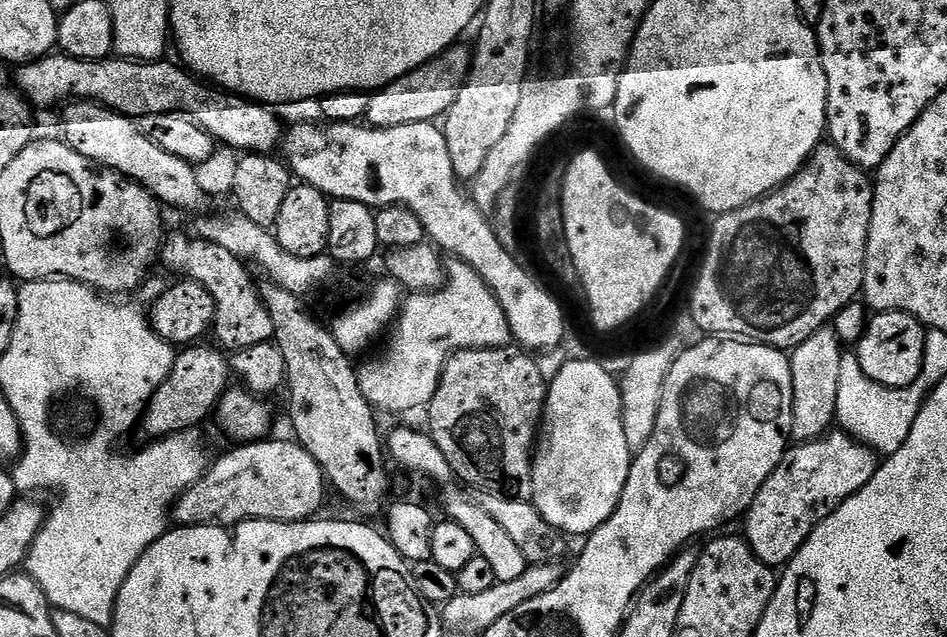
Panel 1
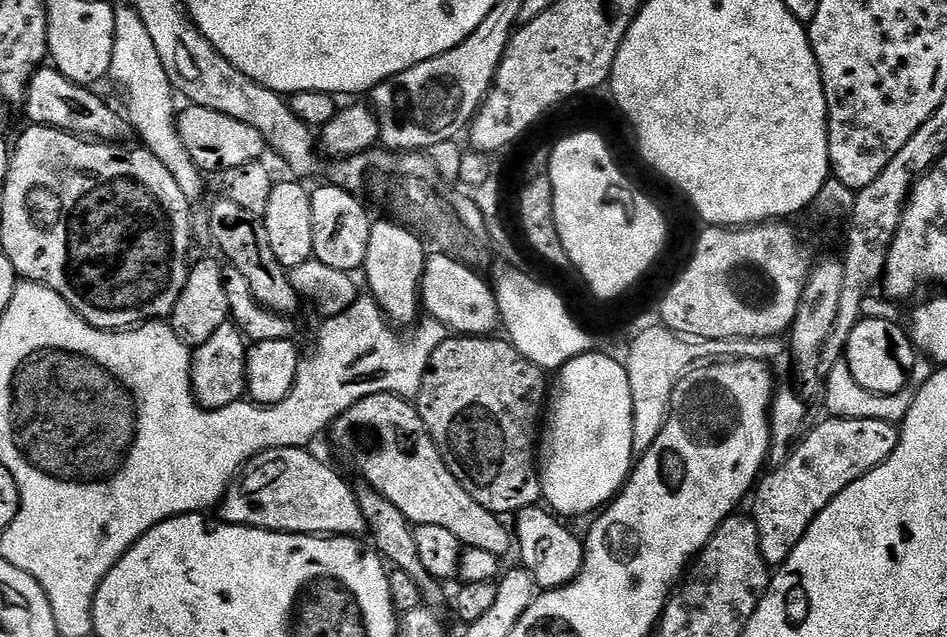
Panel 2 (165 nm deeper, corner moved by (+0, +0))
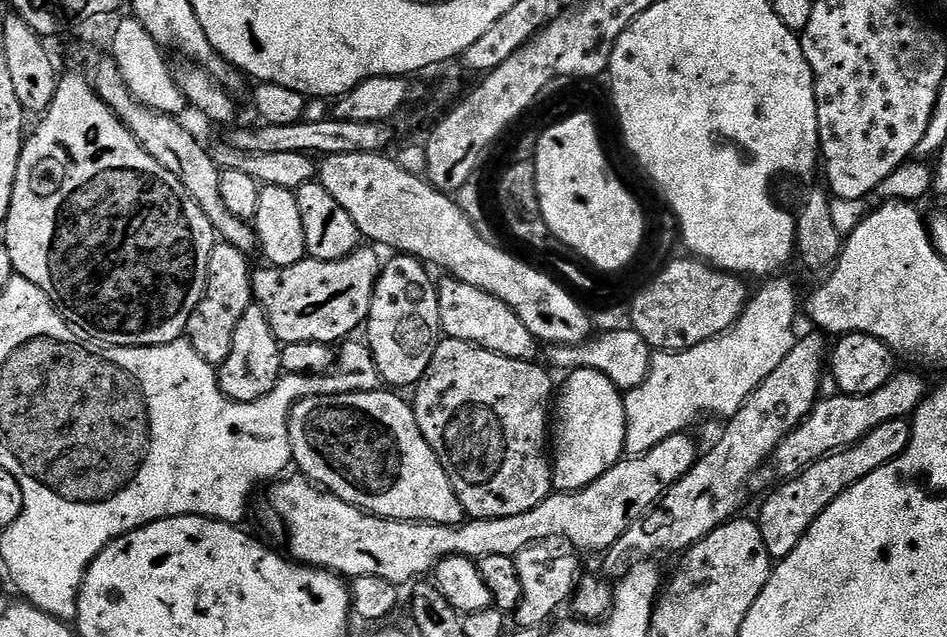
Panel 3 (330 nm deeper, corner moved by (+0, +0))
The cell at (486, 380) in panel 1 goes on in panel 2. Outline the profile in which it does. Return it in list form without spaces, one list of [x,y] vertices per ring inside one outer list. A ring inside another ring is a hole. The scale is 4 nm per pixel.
[[[457,336],[444,340],[428,363],[428,373],[414,403],[430,438],[442,454],[450,474],[458,478],[462,490],[497,514],[515,514],[541,503],[538,471],[538,433],[546,408],[545,369],[534,366],[507,339],[486,336]]]

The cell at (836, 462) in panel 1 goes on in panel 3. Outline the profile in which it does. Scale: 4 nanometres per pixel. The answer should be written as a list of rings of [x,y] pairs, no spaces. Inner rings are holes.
[[[907,419],[882,422],[866,438],[849,448],[842,448],[838,452],[831,452],[821,460],[815,460],[808,468],[803,468],[797,476],[785,479],[764,500],[760,508],[758,523],[762,530],[762,542],[766,542],[766,550],[772,555],[773,561],[779,562],[802,542],[806,530],[810,530],[812,523],[834,502],[834,498],[841,496],[850,486],[862,482],[866,474],[874,474],[882,466],[886,466],[894,458],[898,458],[906,450],[912,437],[912,425]]]

